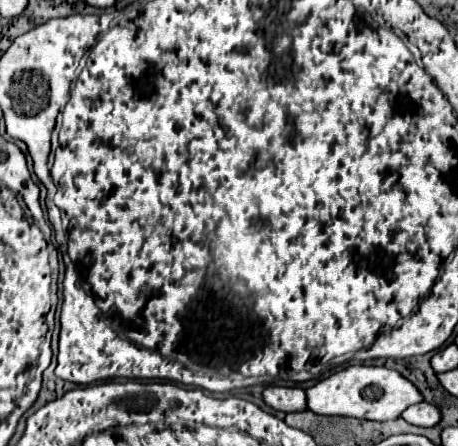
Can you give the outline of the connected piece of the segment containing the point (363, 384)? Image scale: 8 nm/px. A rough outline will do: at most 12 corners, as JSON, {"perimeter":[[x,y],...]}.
{"perimeter":[[351,365],[307,391],[307,409],[371,421],[423,401],[387,367]]}

